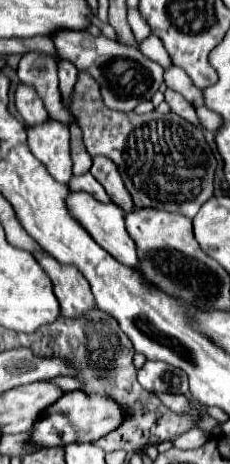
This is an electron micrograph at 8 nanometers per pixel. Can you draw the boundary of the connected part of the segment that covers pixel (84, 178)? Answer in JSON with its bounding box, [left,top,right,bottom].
[69,173,111,203]

